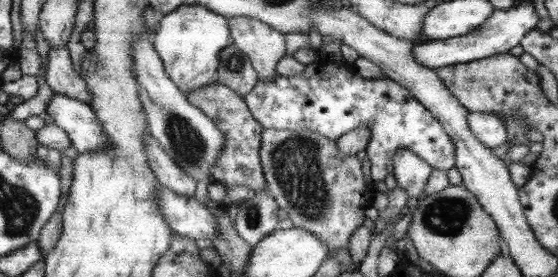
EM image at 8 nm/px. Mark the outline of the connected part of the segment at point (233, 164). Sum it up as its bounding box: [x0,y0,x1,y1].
[185,83,267,196]

